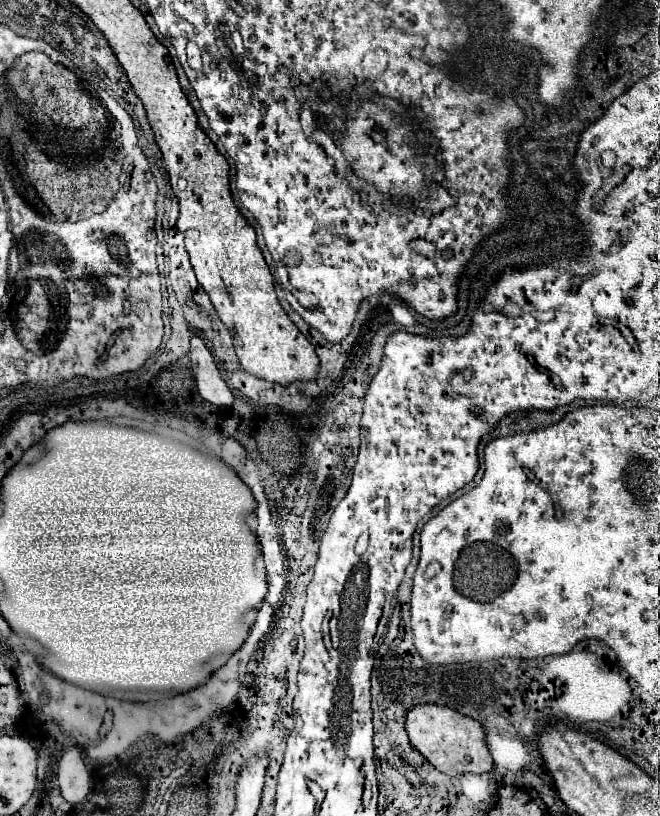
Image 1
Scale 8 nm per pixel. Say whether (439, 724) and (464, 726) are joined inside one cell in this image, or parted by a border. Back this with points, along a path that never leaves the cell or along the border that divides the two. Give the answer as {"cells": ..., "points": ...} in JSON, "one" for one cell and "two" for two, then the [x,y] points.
{"cells":"one","points":[[451,730]]}

